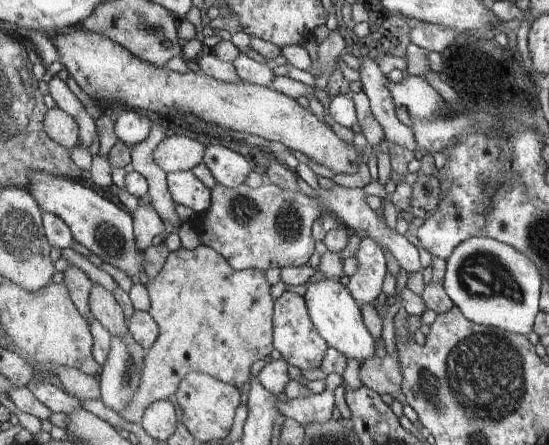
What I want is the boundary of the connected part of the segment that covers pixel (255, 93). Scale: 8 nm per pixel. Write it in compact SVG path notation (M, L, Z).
M83 27L67 31L67 33L57 32L57 35L53 35L50 40L59 53L59 62L63 68L73 76L73 79L87 95L101 101L101 103L109 103L109 105L123 103L123 105L131 107L132 110L151 111L165 120L171 115L181 117L180 113L193 115L199 121L221 127L221 129L257 135L271 143L282 143L285 148L305 154L309 160L328 167L336 174L351 175L361 169L361 154L356 152L354 143L343 141L329 125L313 115L309 108L303 110L303 107L294 98L278 93L267 86L248 82L225 83L203 75L203 73L193 73L190 70L187 73L173 73L167 67L159 69L155 65L149 65L149 63L137 59L127 51L127 48L121 47L119 43L114 43L109 37L101 35L101 33L87 31Z

